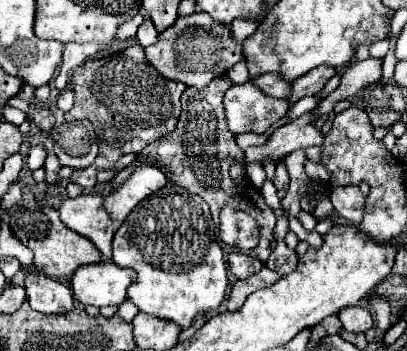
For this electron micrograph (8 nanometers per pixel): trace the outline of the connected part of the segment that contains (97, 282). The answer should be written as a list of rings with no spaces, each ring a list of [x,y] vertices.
[[[100,261],[96,265],[78,267],[70,277],[70,289],[82,305],[122,305],[132,281],[132,269],[122,269],[112,261]]]

